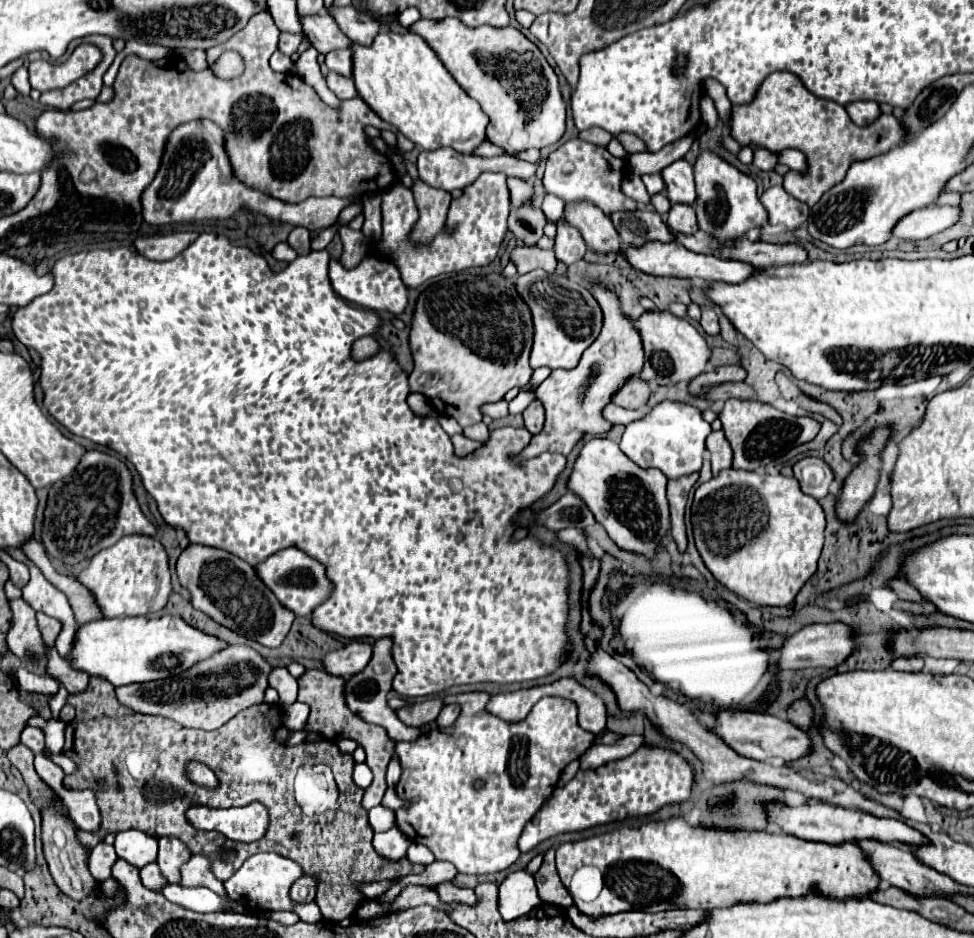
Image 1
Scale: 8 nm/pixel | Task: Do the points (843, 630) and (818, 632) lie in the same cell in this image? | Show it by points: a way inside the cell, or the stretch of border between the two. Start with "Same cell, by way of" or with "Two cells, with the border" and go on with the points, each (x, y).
Same cell, by way of (831, 636)

